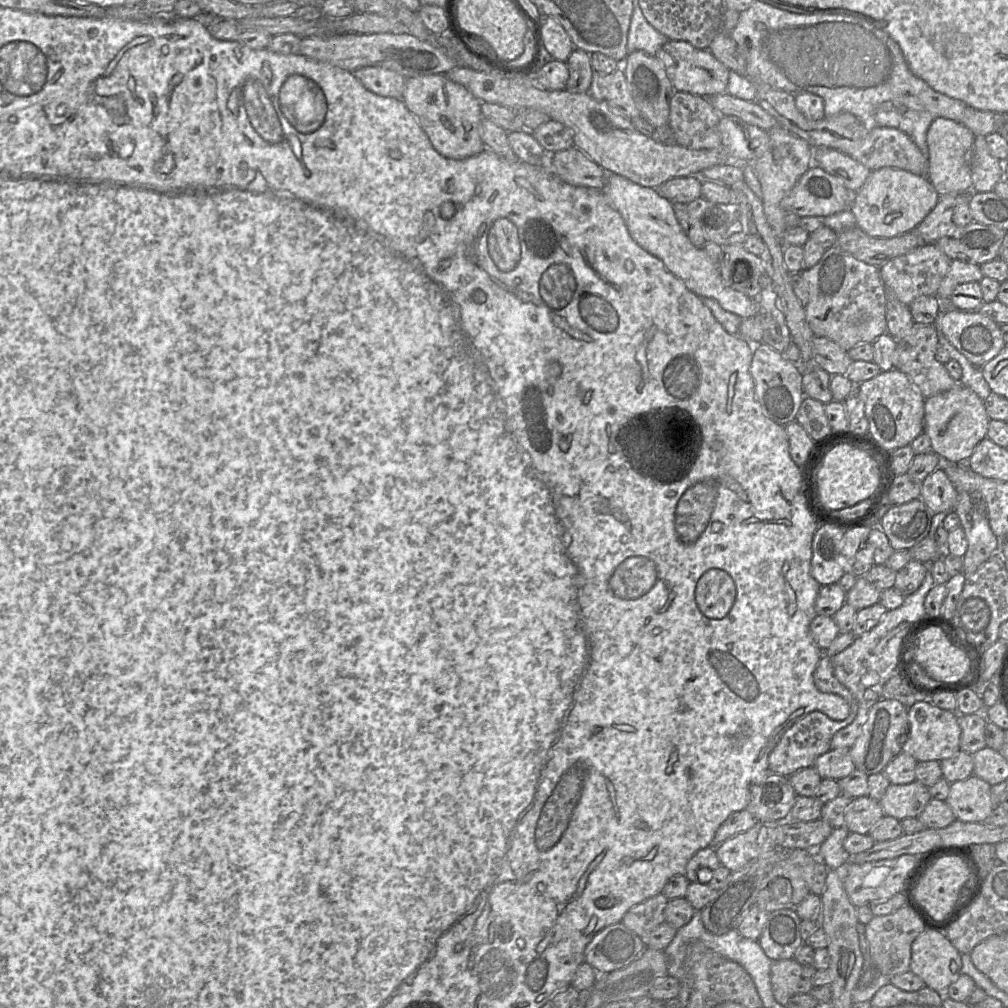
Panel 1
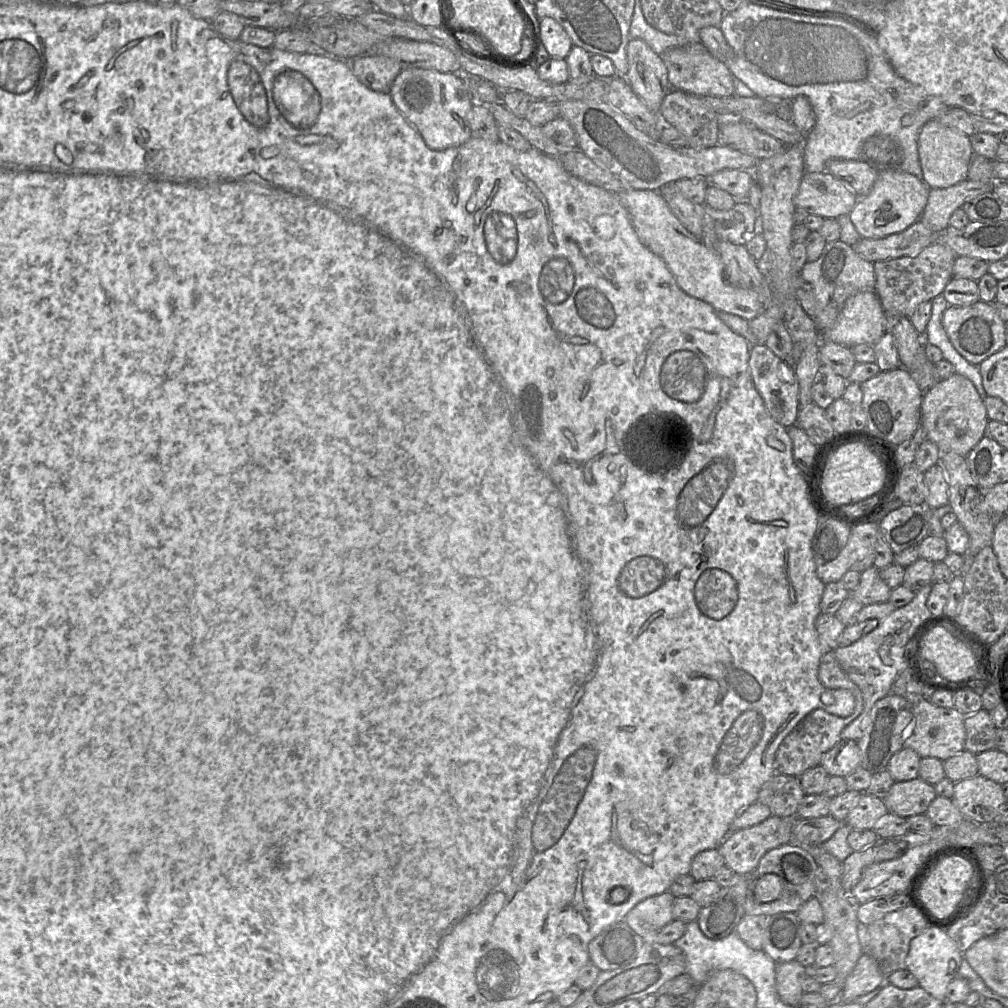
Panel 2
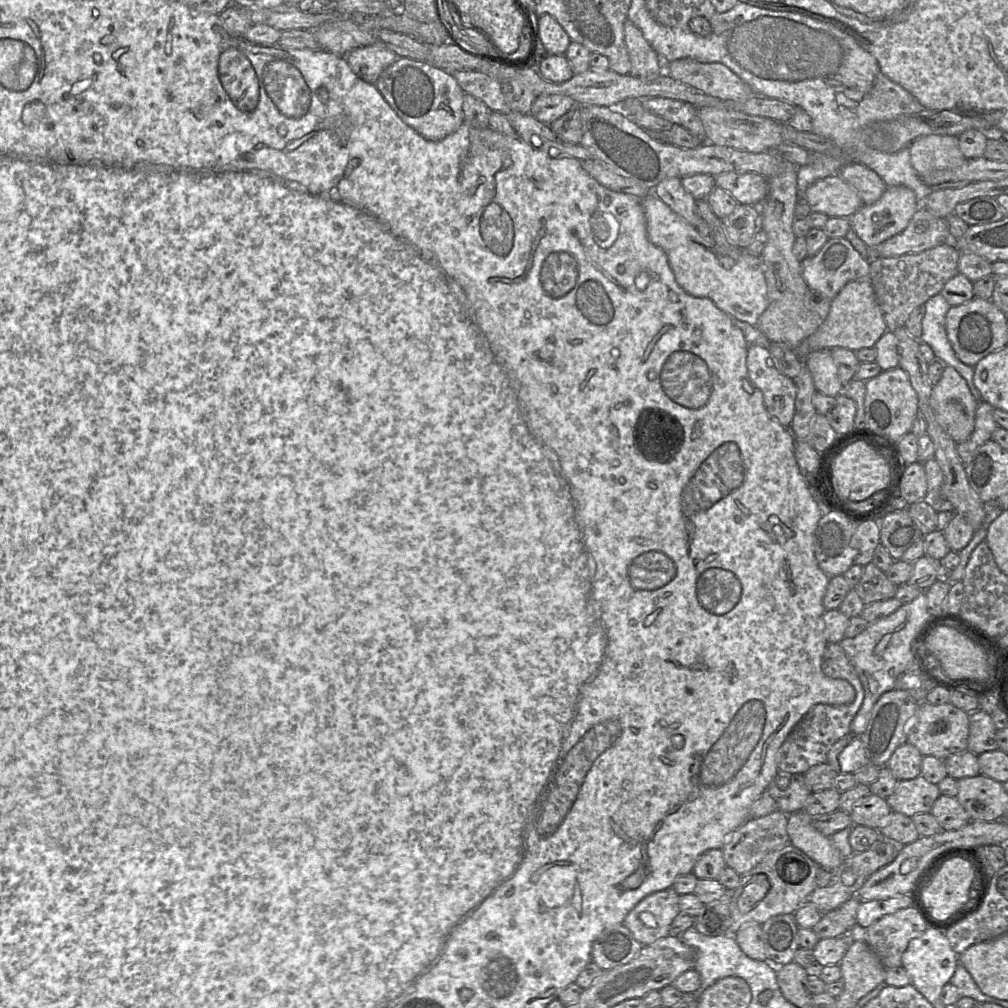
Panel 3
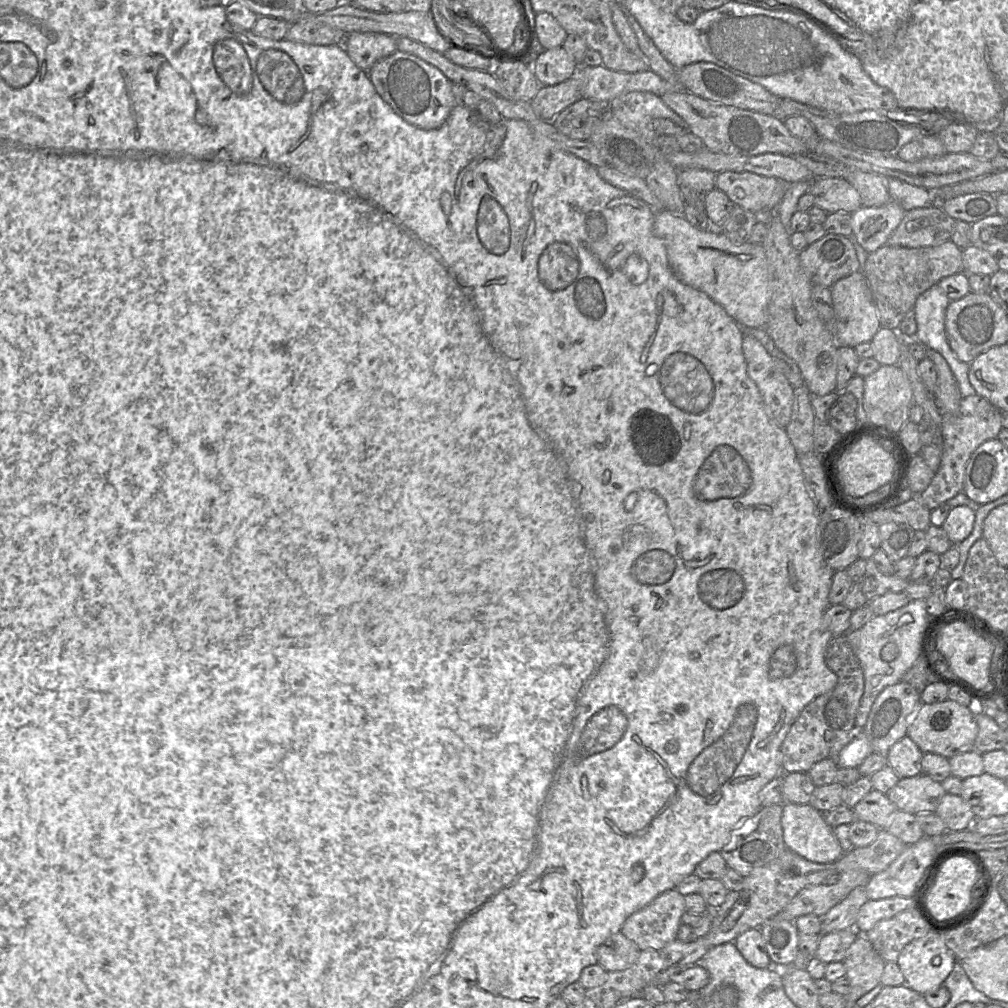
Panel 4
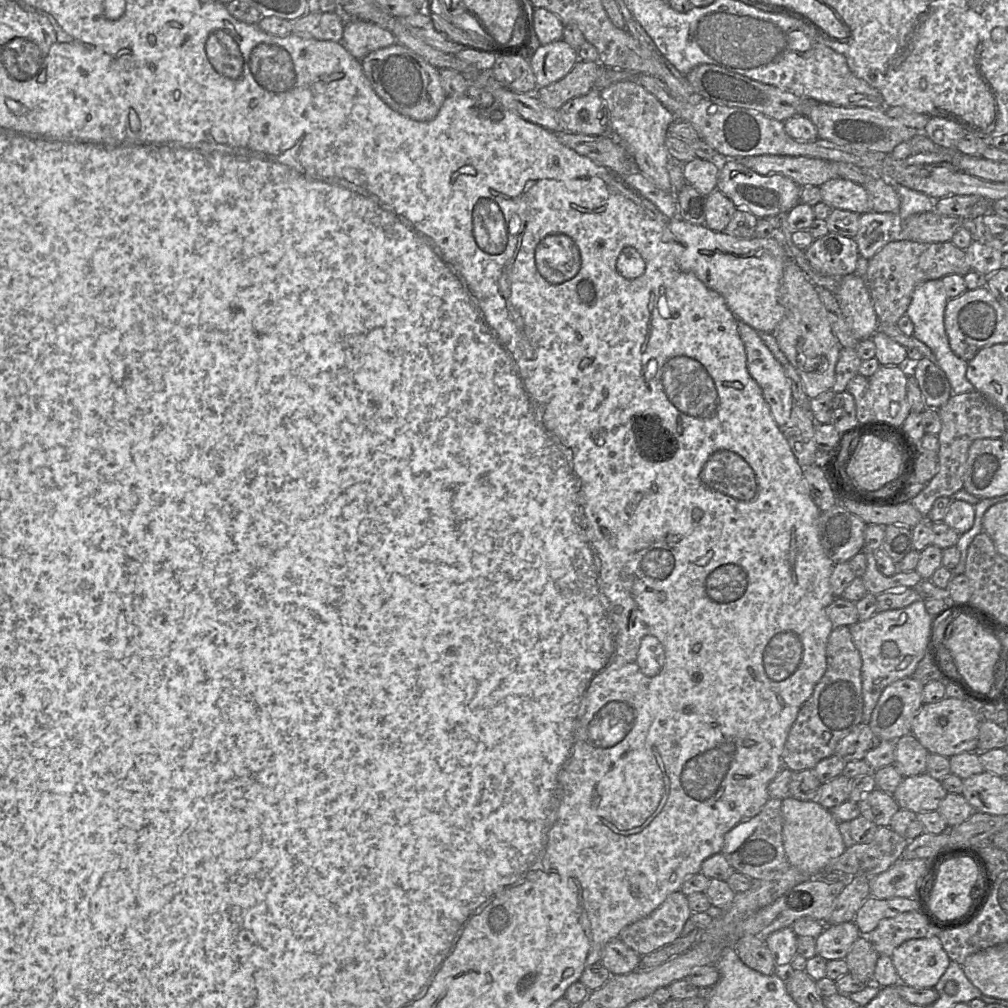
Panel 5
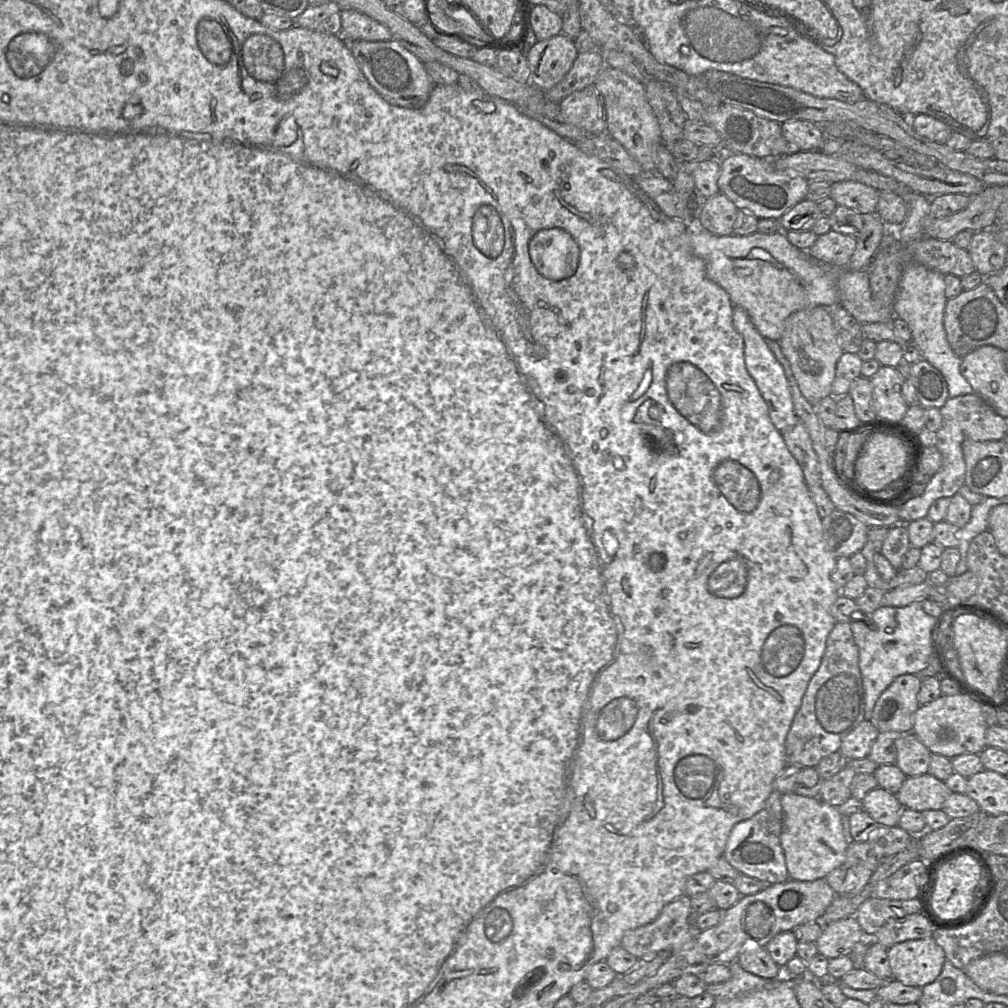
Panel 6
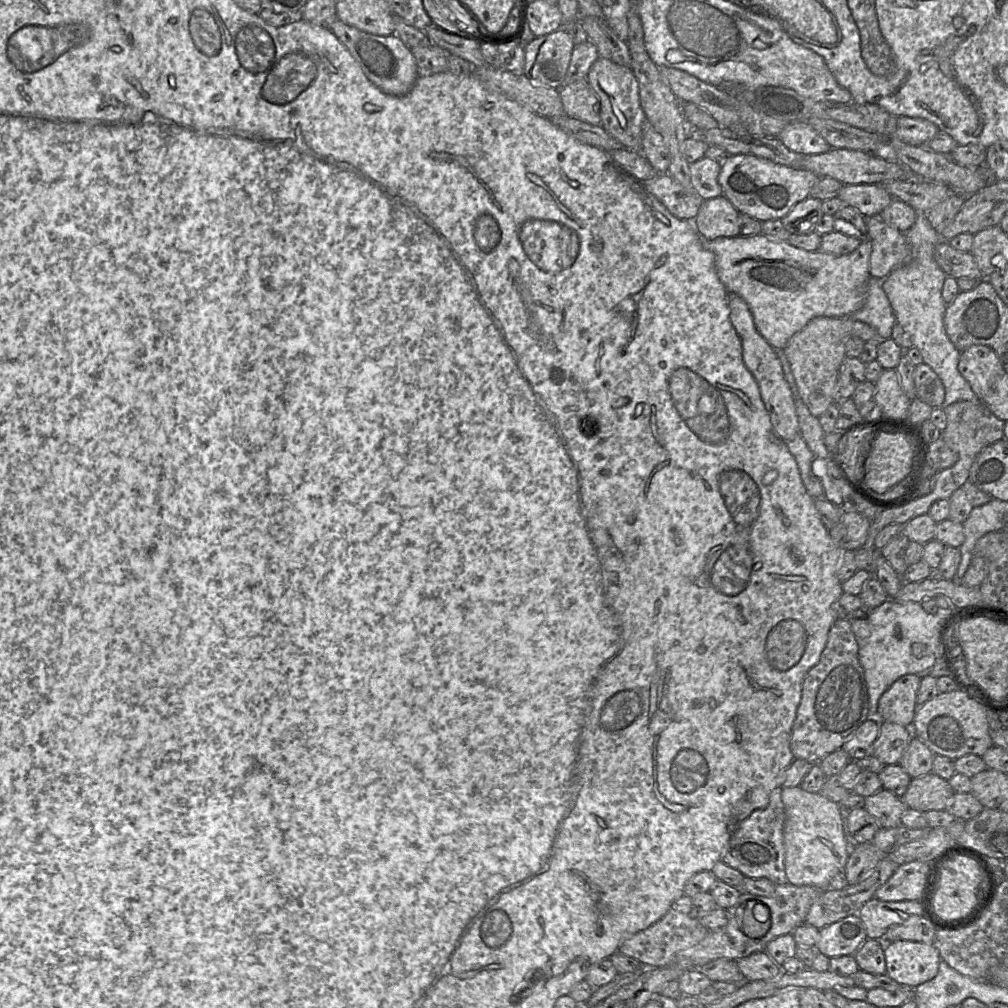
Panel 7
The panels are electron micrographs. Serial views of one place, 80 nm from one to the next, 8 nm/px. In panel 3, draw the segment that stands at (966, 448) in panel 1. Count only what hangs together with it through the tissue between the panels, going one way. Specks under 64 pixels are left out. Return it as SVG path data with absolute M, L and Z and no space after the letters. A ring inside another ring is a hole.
M945 365L941 379L932 387L931 407L939 425L955 443L971 436L977 406L966 380L955 368Z

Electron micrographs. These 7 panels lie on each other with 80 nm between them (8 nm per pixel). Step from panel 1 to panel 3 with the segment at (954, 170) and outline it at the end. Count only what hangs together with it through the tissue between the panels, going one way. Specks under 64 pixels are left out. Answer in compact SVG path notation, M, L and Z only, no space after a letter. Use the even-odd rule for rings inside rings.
M926 135L916 138L909 146L910 160L919 177L939 170L949 170L966 160L957 136Z

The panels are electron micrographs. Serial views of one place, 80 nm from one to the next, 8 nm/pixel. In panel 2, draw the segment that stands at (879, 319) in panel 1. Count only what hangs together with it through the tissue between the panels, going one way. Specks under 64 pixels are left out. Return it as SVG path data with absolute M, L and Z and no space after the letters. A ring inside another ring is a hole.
M841 240L826 243L817 260L804 264L800 277L814 290L815 314L810 317L814 320L820 333L834 325L848 298L859 292L875 292L873 263L861 258L850 245Z

